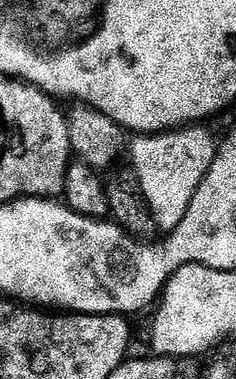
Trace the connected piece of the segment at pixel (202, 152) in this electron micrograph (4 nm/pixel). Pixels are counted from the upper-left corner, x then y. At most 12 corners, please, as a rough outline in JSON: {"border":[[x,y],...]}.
{"border":[[202,124],[129,143],[159,231],[184,220],[218,154]]}

